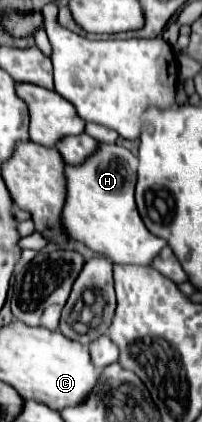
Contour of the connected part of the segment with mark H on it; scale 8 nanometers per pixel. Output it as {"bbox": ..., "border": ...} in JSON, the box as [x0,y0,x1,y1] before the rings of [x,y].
{"bbox":[65,145,167,267],"border":[[[101,145],[97,157],[73,169],[67,165],[67,203],[65,227],[73,233],[73,241],[85,243],[89,249],[113,259],[119,265],[149,267],[167,241],[147,231],[135,205],[137,157],[119,145]]]}

